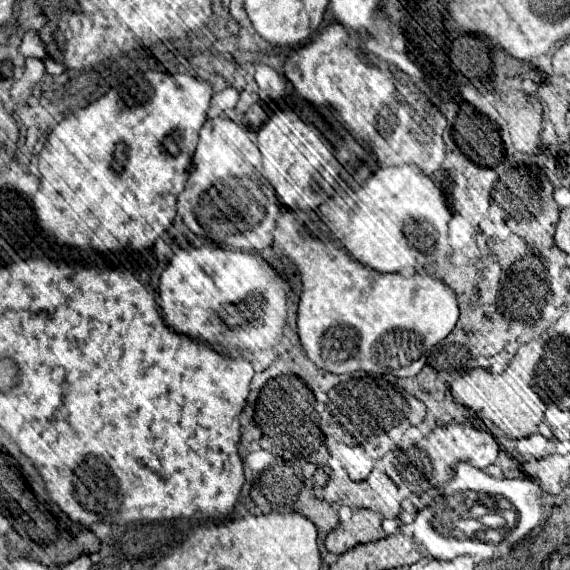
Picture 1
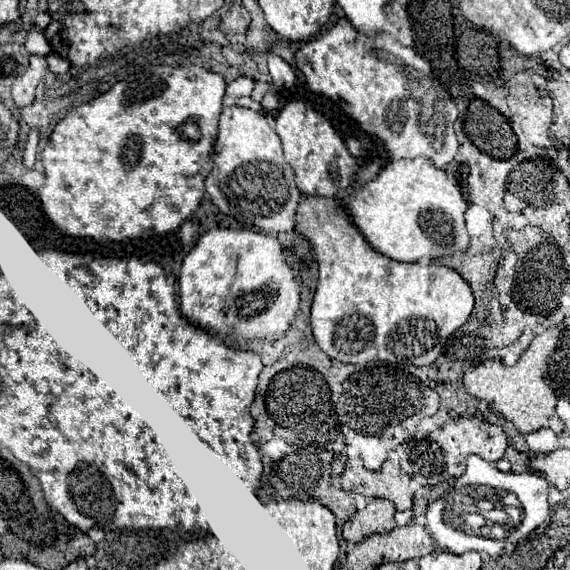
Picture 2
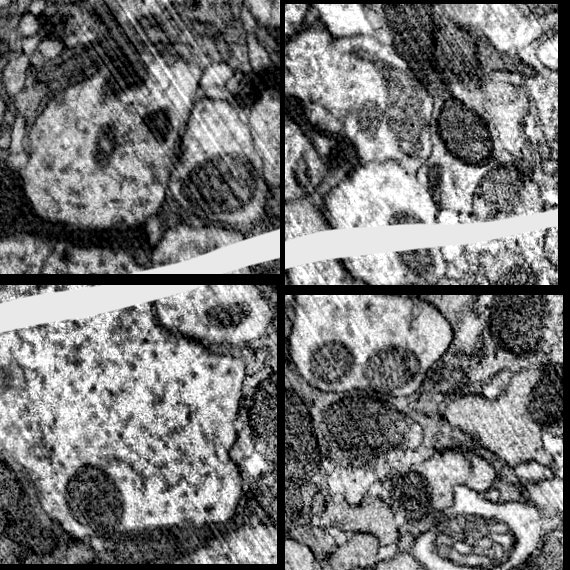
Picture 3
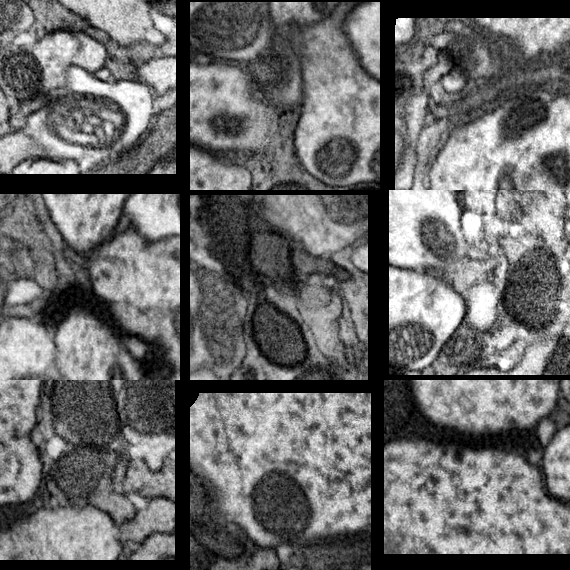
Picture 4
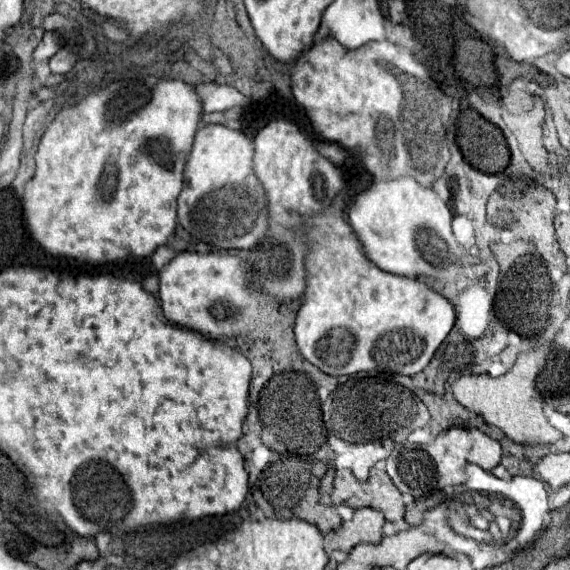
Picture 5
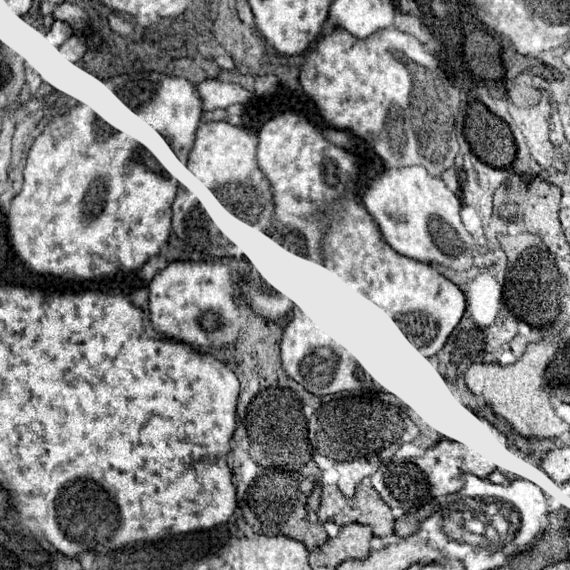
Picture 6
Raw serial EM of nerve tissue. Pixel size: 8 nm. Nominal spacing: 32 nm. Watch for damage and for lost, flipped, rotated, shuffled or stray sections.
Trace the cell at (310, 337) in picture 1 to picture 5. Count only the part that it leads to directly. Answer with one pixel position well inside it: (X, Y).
(355, 318)

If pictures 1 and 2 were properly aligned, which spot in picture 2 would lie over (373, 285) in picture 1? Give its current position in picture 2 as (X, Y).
(388, 274)

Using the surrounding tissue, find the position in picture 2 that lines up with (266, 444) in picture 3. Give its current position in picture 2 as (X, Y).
(286, 429)

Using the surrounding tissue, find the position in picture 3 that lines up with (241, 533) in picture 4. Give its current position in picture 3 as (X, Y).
(55, 529)

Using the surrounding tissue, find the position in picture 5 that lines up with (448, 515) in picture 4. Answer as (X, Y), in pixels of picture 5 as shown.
(64, 341)

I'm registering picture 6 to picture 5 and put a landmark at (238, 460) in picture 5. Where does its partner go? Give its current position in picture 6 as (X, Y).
(226, 474)

